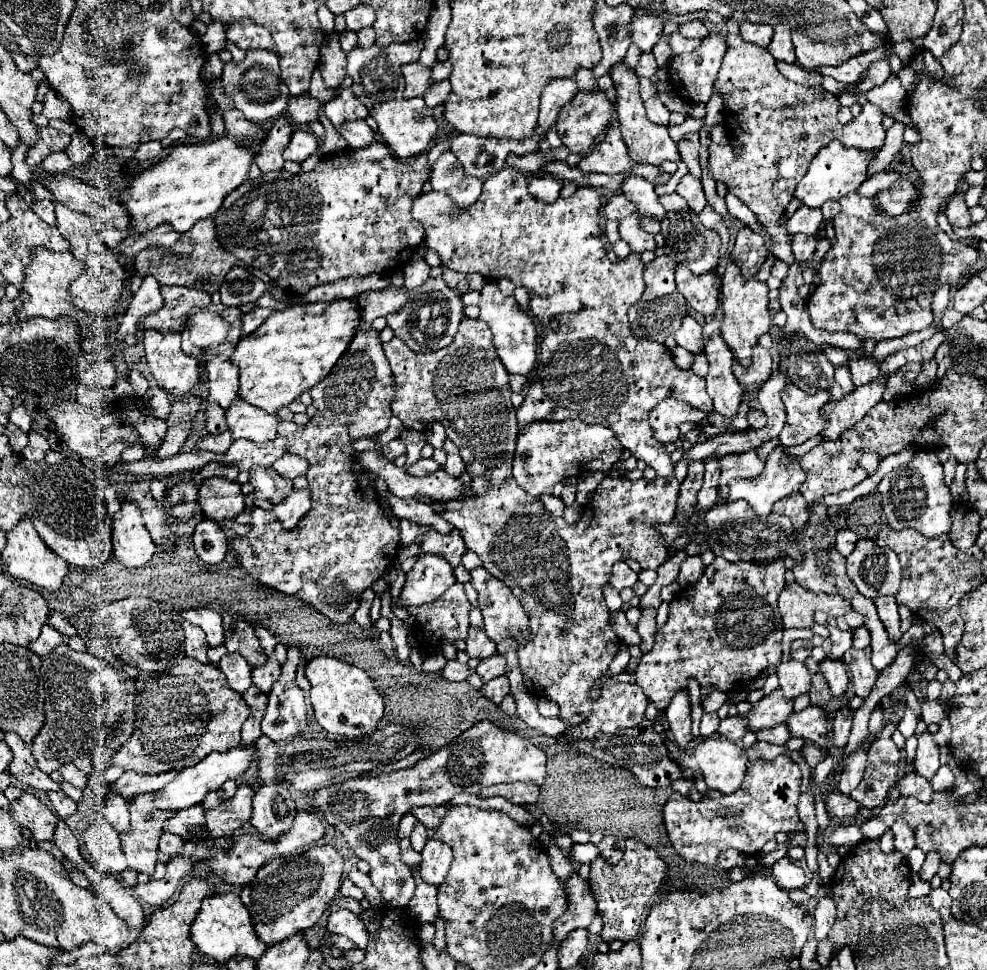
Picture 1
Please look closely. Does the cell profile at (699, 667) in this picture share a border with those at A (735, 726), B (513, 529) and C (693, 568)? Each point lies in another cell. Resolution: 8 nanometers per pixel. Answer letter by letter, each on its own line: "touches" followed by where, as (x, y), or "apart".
A: apart
B: touches (642, 691)
C: touches (696, 581)

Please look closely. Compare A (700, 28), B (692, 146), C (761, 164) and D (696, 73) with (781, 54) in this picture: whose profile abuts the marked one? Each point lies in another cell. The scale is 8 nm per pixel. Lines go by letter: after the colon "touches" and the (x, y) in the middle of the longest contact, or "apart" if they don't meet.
A: apart
B: apart
C: touches (770, 54)
D: apart

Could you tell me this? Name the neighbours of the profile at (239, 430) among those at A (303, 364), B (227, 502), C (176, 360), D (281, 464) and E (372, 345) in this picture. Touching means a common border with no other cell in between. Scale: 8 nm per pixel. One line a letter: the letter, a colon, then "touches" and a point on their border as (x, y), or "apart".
A: touches (255, 406)
B: apart
C: apart
D: apart
E: touches (260, 442)

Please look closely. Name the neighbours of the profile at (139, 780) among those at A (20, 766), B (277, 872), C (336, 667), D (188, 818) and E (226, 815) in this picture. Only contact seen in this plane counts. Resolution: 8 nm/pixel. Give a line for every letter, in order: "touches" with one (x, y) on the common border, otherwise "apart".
A: apart
B: apart
C: apart
D: apart
E: apart

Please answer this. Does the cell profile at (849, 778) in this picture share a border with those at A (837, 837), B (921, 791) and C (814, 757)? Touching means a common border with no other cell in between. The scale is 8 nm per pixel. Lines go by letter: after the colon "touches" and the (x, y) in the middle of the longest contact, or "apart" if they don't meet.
A: apart
B: apart
C: apart

